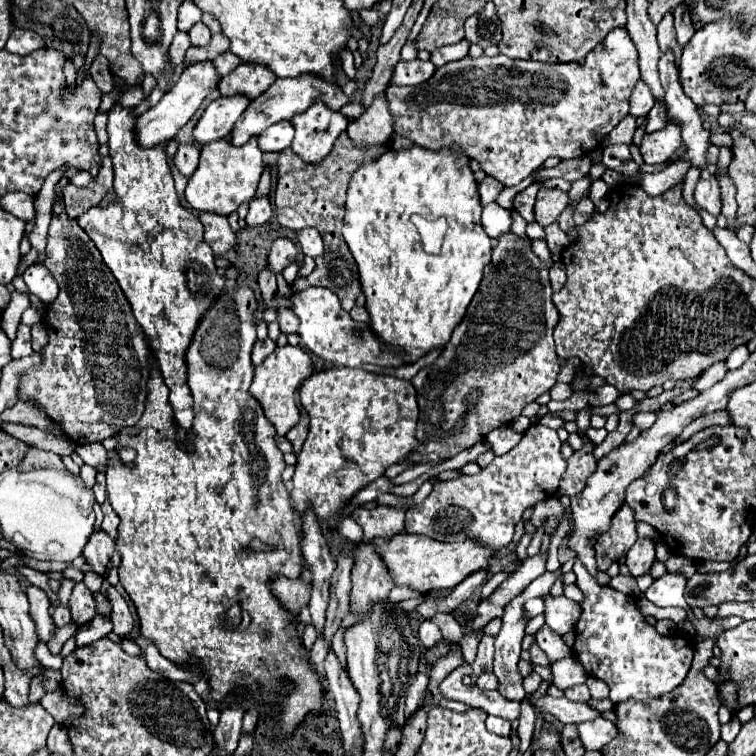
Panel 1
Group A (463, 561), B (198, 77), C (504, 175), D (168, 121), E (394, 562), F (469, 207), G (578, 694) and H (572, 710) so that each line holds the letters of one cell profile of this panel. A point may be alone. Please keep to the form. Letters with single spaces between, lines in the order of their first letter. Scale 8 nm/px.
A E
B D
C
F
G
H

